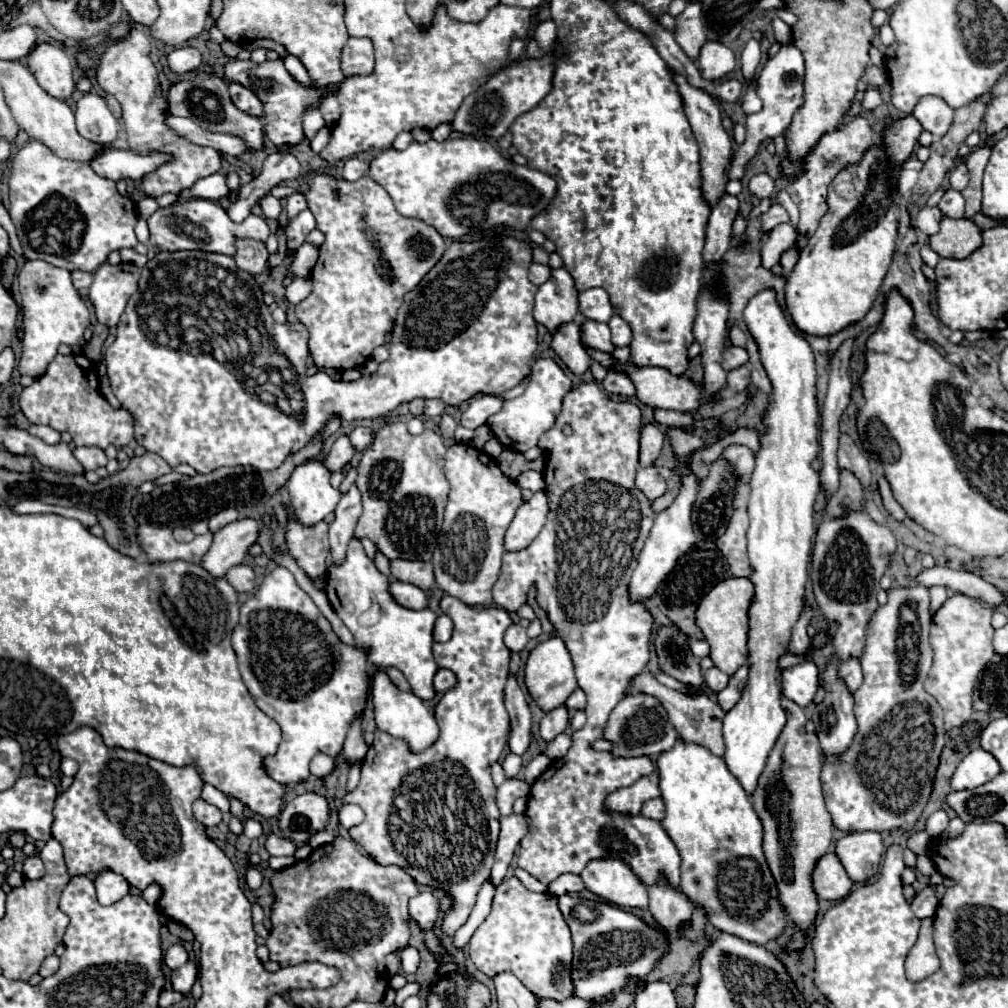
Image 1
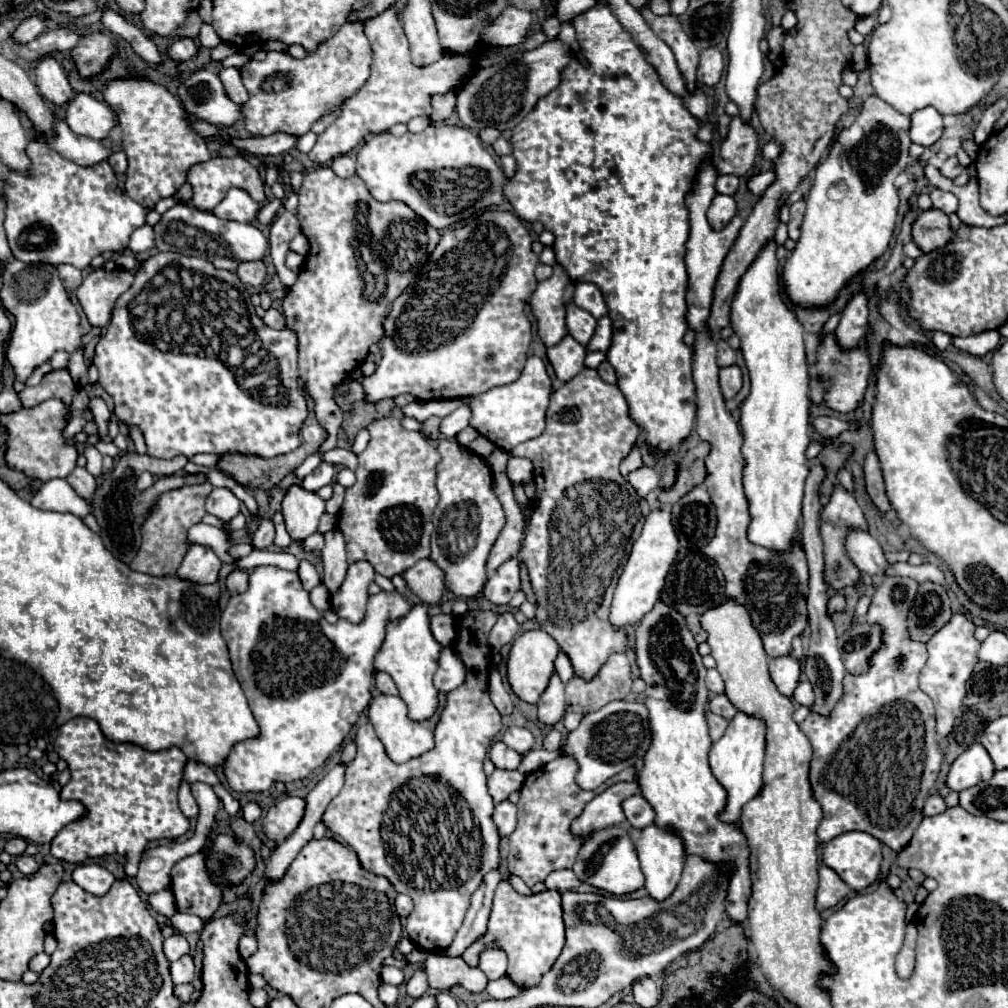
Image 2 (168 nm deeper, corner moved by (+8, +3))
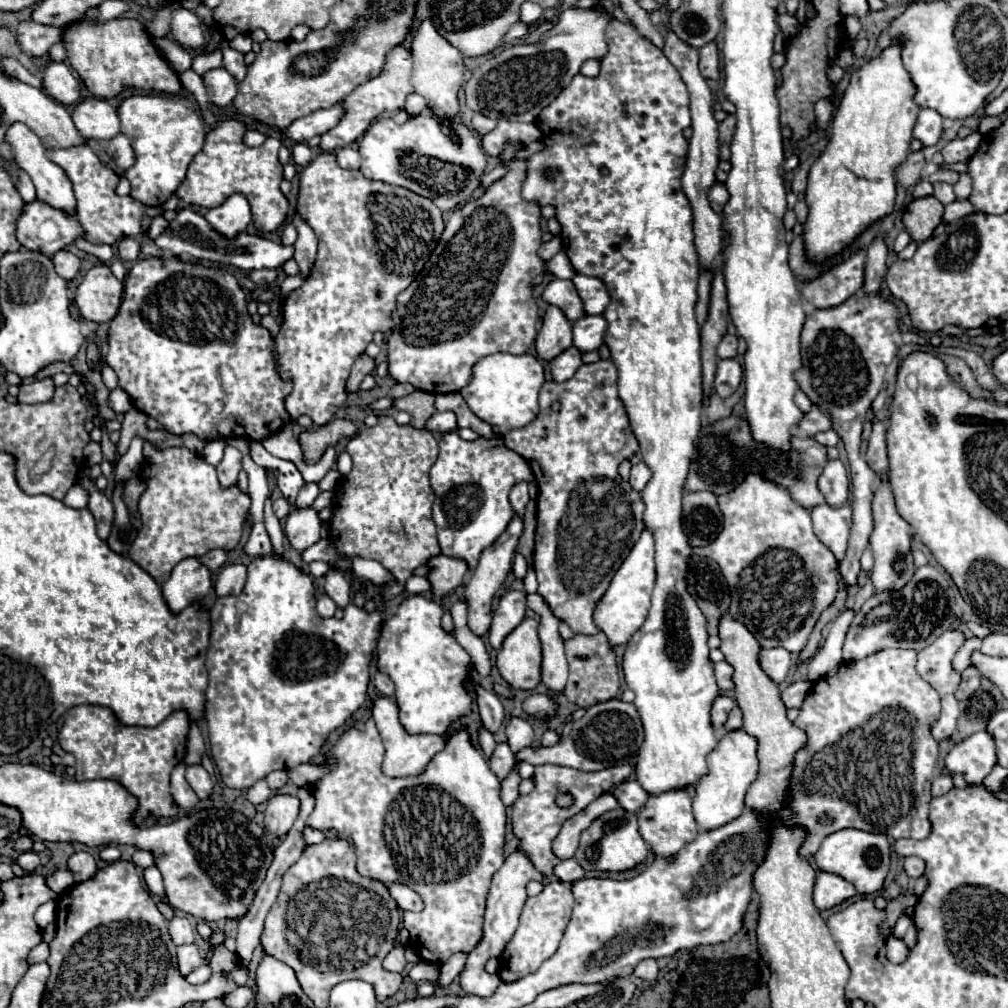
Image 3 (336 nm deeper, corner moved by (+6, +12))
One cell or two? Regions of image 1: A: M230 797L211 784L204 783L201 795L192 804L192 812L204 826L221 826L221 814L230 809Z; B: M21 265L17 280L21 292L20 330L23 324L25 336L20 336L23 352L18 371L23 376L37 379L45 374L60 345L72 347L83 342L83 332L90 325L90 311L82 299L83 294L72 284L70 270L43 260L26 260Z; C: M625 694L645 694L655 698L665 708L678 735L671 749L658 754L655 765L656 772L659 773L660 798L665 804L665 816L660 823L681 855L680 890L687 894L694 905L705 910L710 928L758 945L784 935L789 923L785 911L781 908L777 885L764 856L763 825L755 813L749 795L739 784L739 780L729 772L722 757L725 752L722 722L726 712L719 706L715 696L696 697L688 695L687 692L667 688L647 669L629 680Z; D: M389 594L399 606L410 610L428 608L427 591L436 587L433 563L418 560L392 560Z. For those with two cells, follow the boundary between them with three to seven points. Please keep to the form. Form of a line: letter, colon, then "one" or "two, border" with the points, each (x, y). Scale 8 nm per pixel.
A: two, border (199, 797), (211, 804), (223, 810)
B: one
C: two, border (678, 737), (703, 745), (721, 757)
D: two, border (392, 578), (417, 585), (426, 592)

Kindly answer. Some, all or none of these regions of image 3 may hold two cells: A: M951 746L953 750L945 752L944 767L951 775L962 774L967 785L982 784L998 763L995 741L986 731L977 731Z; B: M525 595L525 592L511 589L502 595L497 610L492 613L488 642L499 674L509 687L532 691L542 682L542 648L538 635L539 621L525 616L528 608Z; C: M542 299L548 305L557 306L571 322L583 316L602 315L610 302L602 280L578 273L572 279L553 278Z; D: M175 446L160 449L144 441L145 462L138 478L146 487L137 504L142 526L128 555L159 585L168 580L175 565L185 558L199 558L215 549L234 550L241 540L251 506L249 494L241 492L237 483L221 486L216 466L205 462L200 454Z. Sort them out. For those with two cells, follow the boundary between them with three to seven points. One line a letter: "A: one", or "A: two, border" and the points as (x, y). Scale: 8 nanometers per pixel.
A: one
B: two, border (525, 616), (502, 640), (500, 648), (493, 652)
C: two, border (572, 279), (574, 290), (580, 299), (582, 310), (586, 315)
D: one

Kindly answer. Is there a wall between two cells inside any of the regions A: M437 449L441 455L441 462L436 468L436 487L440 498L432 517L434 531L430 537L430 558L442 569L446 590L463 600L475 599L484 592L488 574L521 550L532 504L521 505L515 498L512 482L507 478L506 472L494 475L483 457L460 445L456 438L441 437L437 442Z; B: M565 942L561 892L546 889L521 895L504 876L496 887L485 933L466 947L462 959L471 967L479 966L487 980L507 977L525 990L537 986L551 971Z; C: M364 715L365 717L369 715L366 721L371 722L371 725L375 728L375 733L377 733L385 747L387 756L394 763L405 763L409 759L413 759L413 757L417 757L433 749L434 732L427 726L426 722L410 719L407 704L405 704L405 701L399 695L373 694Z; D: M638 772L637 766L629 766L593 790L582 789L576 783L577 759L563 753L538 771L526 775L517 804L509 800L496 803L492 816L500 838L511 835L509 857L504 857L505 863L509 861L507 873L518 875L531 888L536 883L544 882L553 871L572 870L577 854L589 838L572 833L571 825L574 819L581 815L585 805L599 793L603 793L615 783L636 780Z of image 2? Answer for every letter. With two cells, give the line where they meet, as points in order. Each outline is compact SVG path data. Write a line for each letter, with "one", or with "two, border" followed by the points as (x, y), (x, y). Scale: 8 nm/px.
A: two, border (494, 475), (493, 491), (502, 507), (505, 522), (488, 552), (485, 563), (488, 573)
B: two, border (478, 965), (478, 958), (485, 949), (501, 949), (507, 958), (506, 976)
C: one
D: two, border (516, 804), (516, 825), (511, 834)

